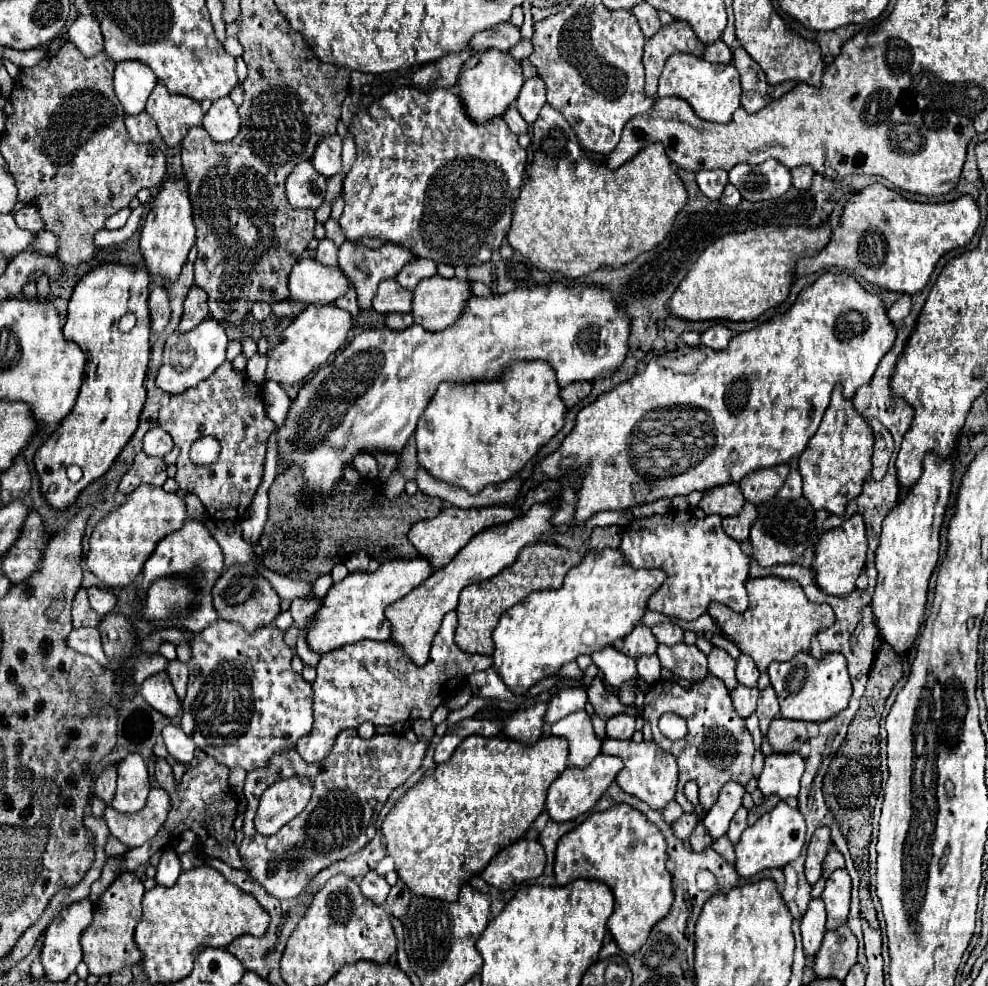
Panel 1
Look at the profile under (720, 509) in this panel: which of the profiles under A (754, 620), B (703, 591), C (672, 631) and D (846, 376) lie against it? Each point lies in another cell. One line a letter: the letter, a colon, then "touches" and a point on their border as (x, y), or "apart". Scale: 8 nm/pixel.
A: apart
B: touches (715, 514)
C: apart
D: touches (721, 484)

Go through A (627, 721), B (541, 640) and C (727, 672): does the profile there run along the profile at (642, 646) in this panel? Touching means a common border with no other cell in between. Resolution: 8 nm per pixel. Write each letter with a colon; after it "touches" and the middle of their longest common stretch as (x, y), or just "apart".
A: apart
B: touches (631, 630)
C: apart

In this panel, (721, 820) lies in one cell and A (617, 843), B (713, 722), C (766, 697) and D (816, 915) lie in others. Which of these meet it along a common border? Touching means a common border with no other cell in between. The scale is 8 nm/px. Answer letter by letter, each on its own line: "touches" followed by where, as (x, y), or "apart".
A: apart
B: touches (719, 791)
C: apart
D: apart

